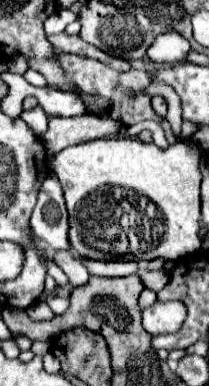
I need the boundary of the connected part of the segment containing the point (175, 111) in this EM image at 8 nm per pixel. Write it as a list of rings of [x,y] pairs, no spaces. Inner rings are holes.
[[[154,84],[148,86],[148,94],[150,94],[150,96],[162,94],[162,96],[166,98],[168,110],[170,110],[166,118],[168,118],[168,120],[174,118],[174,124],[170,124],[170,128],[172,128],[174,136],[180,140],[180,130],[182,130],[182,108],[180,108],[180,98],[178,98],[170,88],[166,88],[166,86],[154,86]]]

